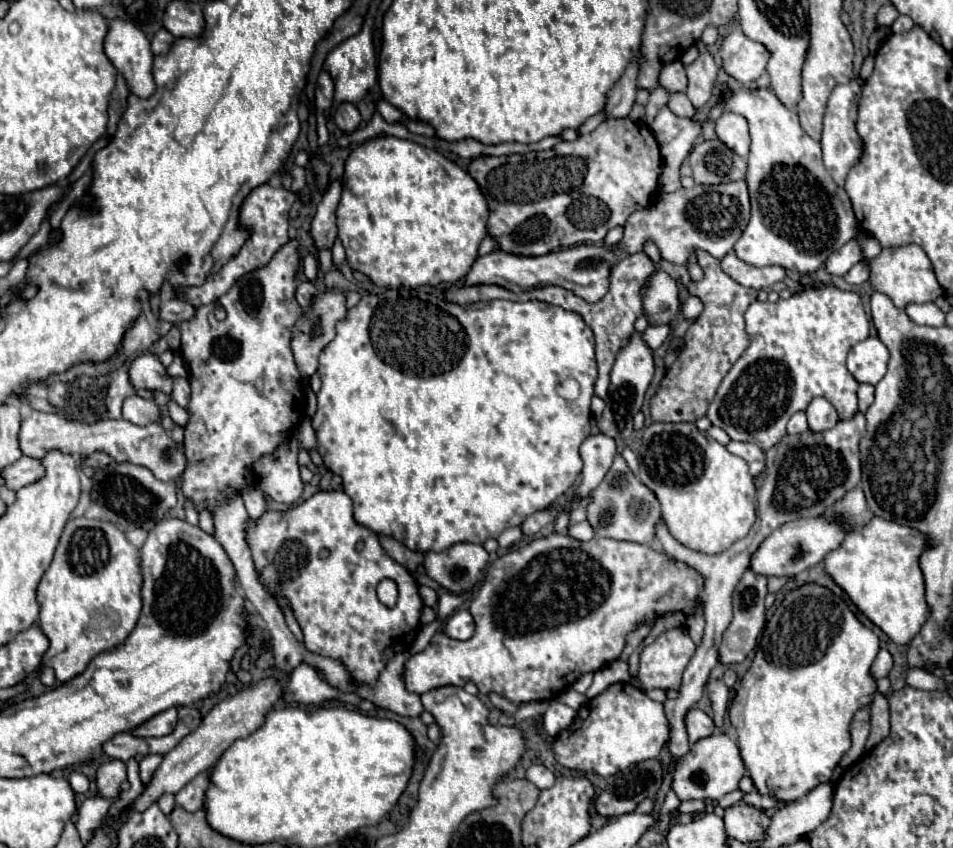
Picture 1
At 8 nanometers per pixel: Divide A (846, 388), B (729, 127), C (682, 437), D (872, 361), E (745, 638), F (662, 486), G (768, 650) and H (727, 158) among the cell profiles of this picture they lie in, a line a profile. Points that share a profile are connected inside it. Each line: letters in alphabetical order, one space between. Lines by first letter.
A
B
C F
D
E
G
H

